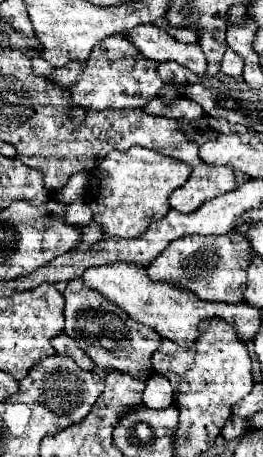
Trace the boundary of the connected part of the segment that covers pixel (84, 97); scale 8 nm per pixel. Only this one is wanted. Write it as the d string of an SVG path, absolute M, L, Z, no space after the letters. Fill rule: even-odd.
M113 34L93 48L83 78L71 88L71 98L77 106L91 110L107 108L143 108L151 98L159 96L165 84L157 74L157 62L147 60L125 34Z

